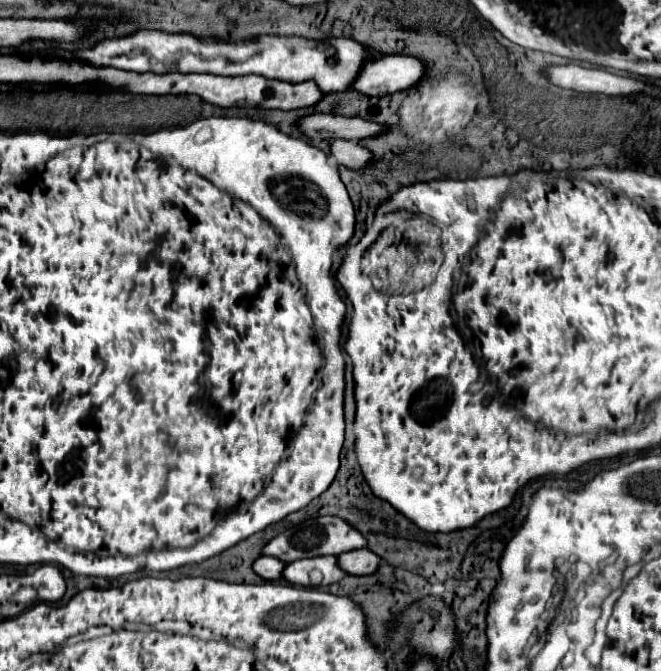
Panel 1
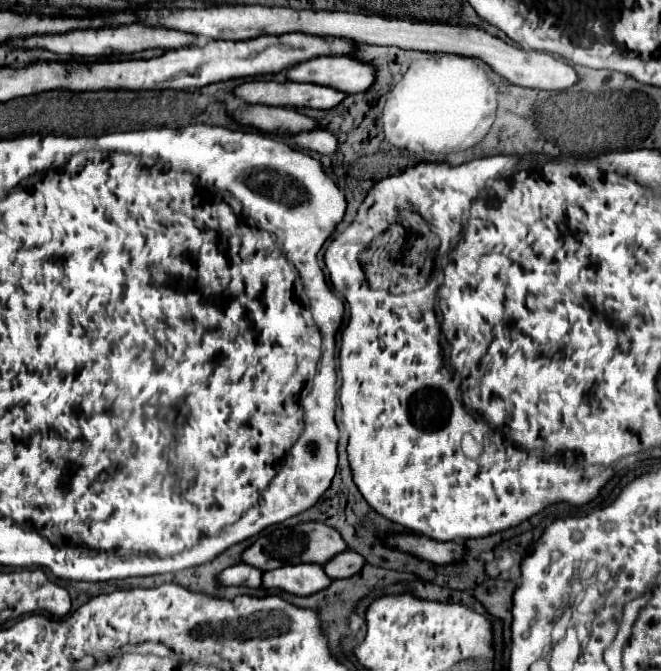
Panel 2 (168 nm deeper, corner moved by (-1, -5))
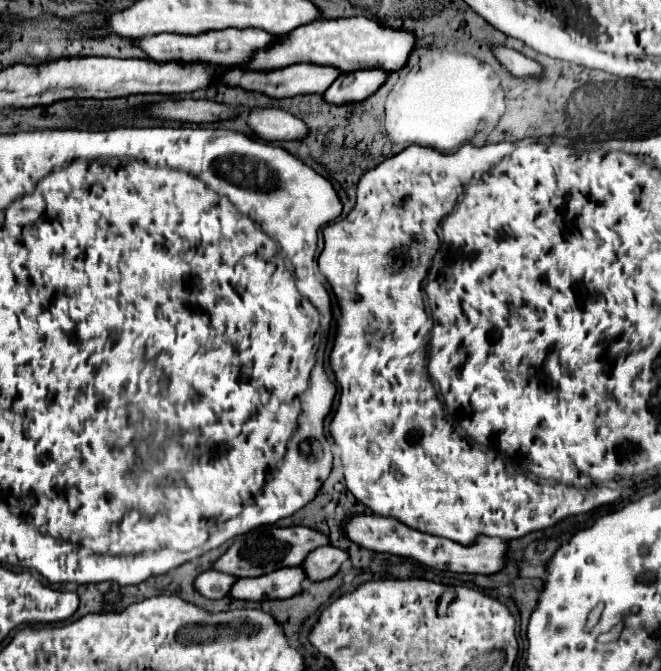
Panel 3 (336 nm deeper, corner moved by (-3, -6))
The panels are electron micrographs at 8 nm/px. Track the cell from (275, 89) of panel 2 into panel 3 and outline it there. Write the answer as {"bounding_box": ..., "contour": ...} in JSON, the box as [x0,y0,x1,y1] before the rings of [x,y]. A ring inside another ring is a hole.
{"bounding_box":[322,70,386,104],"contour":[[[356,70],[356,72],[344,72],[324,94],[322,98],[328,104],[350,104],[350,102],[360,102],[374,94],[382,82],[386,80],[384,70]]]}

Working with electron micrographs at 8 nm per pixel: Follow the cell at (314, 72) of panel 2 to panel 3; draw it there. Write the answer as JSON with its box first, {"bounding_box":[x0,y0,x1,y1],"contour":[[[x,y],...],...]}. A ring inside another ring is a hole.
{"bounding_box":[222,64,342,98],"contour":[[[292,64],[288,68],[280,68],[280,70],[270,70],[270,72],[260,72],[260,74],[250,74],[238,68],[228,70],[222,76],[222,82],[228,86],[240,86],[244,90],[256,90],[256,92],[264,92],[272,98],[288,98],[288,96],[296,96],[296,94],[324,94],[326,88],[336,80],[336,76],[340,76],[342,72],[330,66],[318,66],[318,64]]]}

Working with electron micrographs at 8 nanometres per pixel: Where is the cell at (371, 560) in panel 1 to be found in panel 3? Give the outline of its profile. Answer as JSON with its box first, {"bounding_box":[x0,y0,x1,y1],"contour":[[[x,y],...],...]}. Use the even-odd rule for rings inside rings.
{"bounding_box":[302,546,350,582],"contour":[[[324,546],[316,548],[316,552],[312,552],[312,556],[308,556],[308,560],[304,560],[302,566],[308,580],[322,582],[336,576],[348,558],[350,558],[348,552],[334,546]]]}

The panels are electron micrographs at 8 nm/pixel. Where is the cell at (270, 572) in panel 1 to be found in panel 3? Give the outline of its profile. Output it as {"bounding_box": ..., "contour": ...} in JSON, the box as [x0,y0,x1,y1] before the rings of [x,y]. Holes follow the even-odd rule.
{"bounding_box":[196,570,238,598],"contour":[[[208,570],[196,578],[196,590],[206,598],[226,598],[230,594],[230,588],[236,584],[236,580],[238,578],[232,574]]]}

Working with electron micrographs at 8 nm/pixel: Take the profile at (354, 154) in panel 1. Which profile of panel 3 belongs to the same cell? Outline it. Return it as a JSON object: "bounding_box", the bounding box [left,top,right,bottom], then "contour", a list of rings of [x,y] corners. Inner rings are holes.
{"bounding_box":[248,108,308,142],"contour":[[[254,108],[248,116],[248,124],[260,138],[270,142],[304,140],[308,136],[308,126],[302,120],[278,108]]]}

